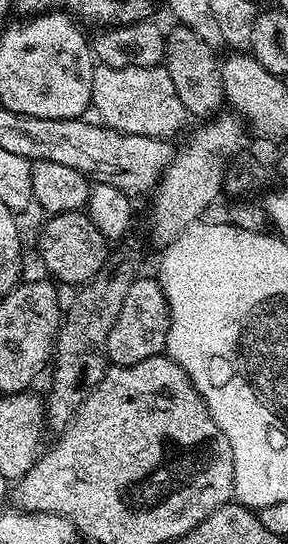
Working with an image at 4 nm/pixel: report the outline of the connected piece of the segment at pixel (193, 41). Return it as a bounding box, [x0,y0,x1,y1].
[163,25,226,120]

